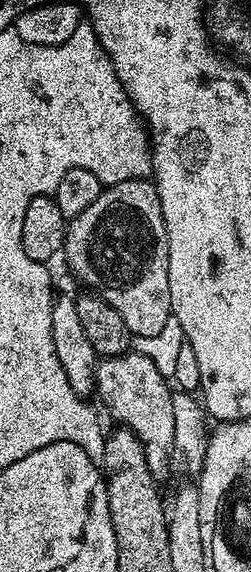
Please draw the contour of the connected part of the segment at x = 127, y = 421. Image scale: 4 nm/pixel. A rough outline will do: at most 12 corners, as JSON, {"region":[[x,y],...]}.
{"region":[[146,356],[96,363],[95,397],[158,480],[174,462],[173,393]]}

